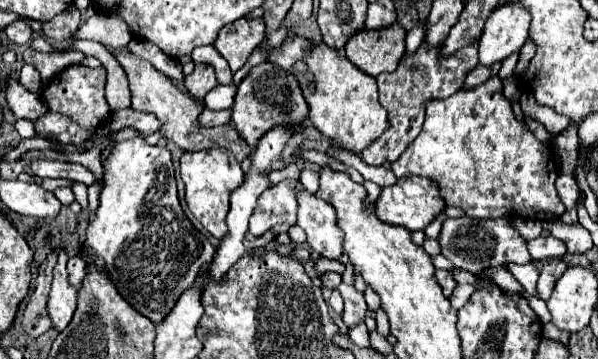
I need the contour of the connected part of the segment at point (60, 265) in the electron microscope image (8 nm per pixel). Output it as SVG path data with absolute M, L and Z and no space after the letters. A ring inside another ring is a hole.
M66 250L58 252L58 262L54 266L54 280L52 280L52 288L50 288L50 296L48 296L48 318L52 322L52 328L56 332L62 332L76 310L76 294L78 290L72 288L68 284L68 274L66 274L66 262L68 262L68 254Z

